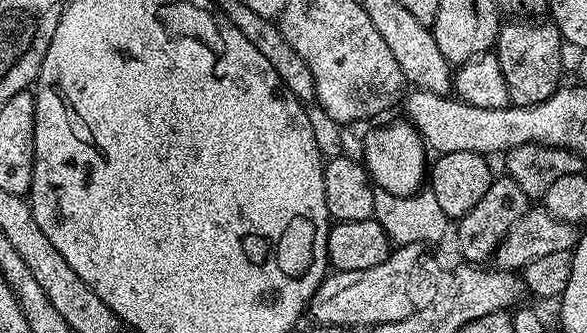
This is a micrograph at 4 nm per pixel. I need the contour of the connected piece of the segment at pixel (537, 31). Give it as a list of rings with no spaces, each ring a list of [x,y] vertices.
[[[507,20],[499,27],[493,53],[505,76],[507,100],[513,106],[532,106],[549,100],[561,85],[565,43],[550,20]]]

